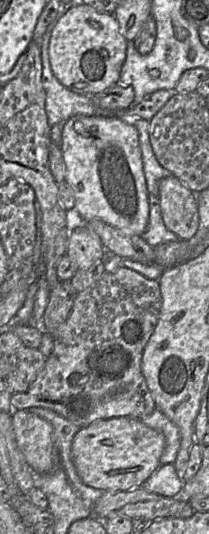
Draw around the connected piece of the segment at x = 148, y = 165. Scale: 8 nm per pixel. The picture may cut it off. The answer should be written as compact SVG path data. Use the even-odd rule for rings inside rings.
M135 118L134 120L125 120L132 123L139 136L139 145L141 149L141 157L143 164L143 172L146 181L148 194L159 196L159 182L161 179L172 175L168 170L164 169L157 161L150 141L148 133L149 121L142 118Z

